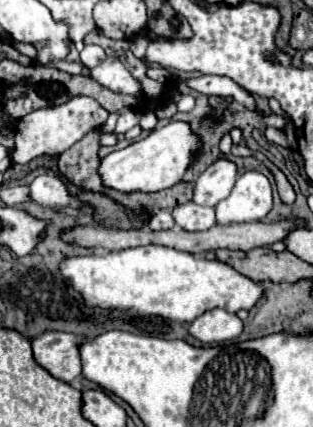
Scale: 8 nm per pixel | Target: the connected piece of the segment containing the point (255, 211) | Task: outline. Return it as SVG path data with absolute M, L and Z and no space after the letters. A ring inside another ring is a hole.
M247 171L237 179L231 195L217 203L215 213L219 225L229 225L259 221L271 211L271 207L273 197L269 179L257 171Z

